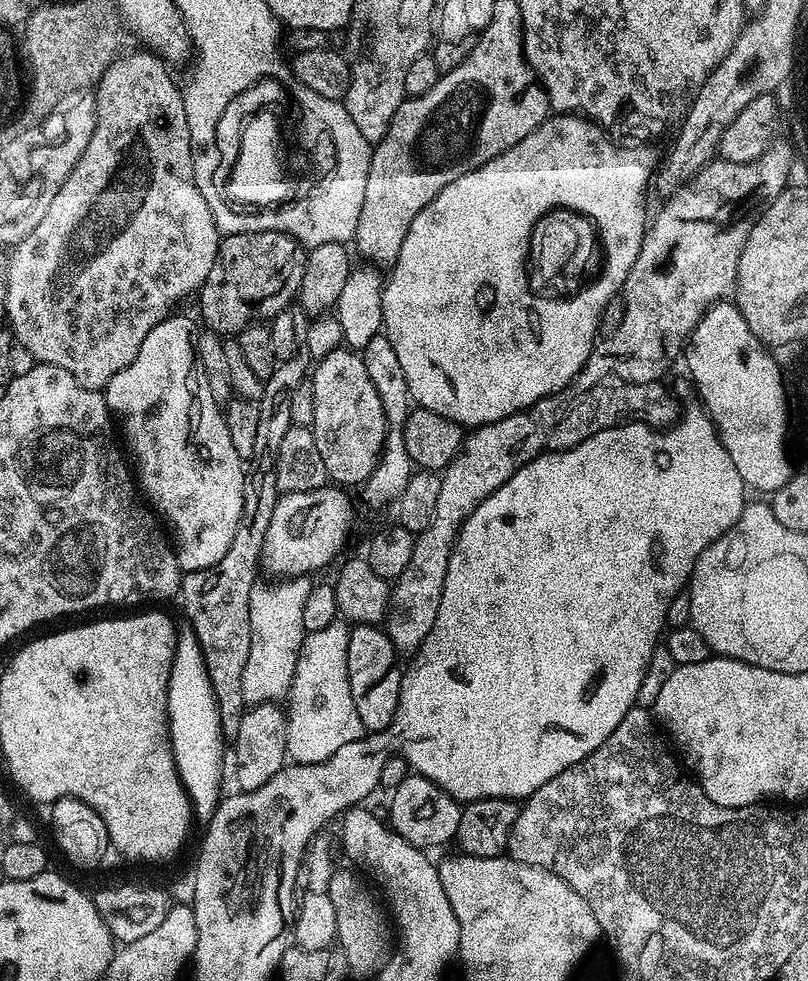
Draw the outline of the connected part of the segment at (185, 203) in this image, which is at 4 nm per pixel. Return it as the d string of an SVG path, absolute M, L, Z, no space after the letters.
M151 50L132 52L129 56L121 55L112 61L112 65L100 76L100 83L94 89L96 102L96 125L94 134L90 134L90 143L82 150L82 158L70 170L70 178L62 182L62 190L58 190L54 202L50 202L50 210L46 210L42 222L22 238L12 249L8 258L8 278L6 280L6 324L15 343L26 346L30 354L42 364L62 366L66 374L74 374L74 382L78 386L86 386L95 392L101 391L118 374L118 370L126 370L134 358L138 358L138 346L142 346L146 334L158 322L170 315L172 308L183 296L199 293L206 282L206 274L210 274L210 266L214 266L216 255L220 249L222 233L216 227L216 219L204 197L201 181L194 174L192 165L192 147L190 146L190 126L186 122L186 106L181 85L172 81L169 65Z

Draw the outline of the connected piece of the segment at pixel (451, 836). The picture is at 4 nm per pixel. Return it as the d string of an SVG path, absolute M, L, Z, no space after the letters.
M409 774L396 788L391 789L390 796L392 801L388 804L386 820L392 831L400 835L400 839L425 850L432 850L435 844L451 845L455 841L458 822L462 822L462 804L449 792L442 790L424 776Z

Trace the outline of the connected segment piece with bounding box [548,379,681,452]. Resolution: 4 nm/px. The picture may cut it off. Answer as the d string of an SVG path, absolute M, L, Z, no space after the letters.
M603 380L586 394L579 396L568 408L568 413L550 430L548 448L553 452L561 452L567 448L578 446L578 442L586 442L598 430L613 428L619 424L635 422L648 424L651 428L665 429L676 423L681 415L681 406L668 388L663 388L663 383L639 384L638 382L626 383L625 380Z

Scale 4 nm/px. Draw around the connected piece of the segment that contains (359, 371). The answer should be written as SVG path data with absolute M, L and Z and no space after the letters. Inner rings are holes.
M344 346L335 348L315 361L310 379L314 390L314 422L310 427L329 481L336 486L363 485L380 460L388 433L382 398L370 382L363 355Z

